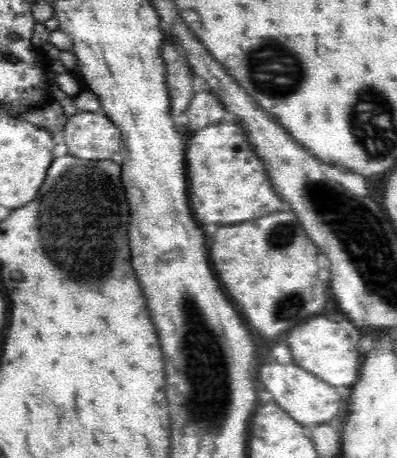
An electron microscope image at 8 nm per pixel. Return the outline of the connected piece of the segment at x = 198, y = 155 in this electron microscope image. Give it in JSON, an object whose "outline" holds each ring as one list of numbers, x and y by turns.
{"outline":[[221,121,191,133,187,139,189,203,195,219,203,225,231,225,277,211,292,211,290,205,274,193,260,157,253,157,253,153,241,145,237,133,241,133,240,125]]}

